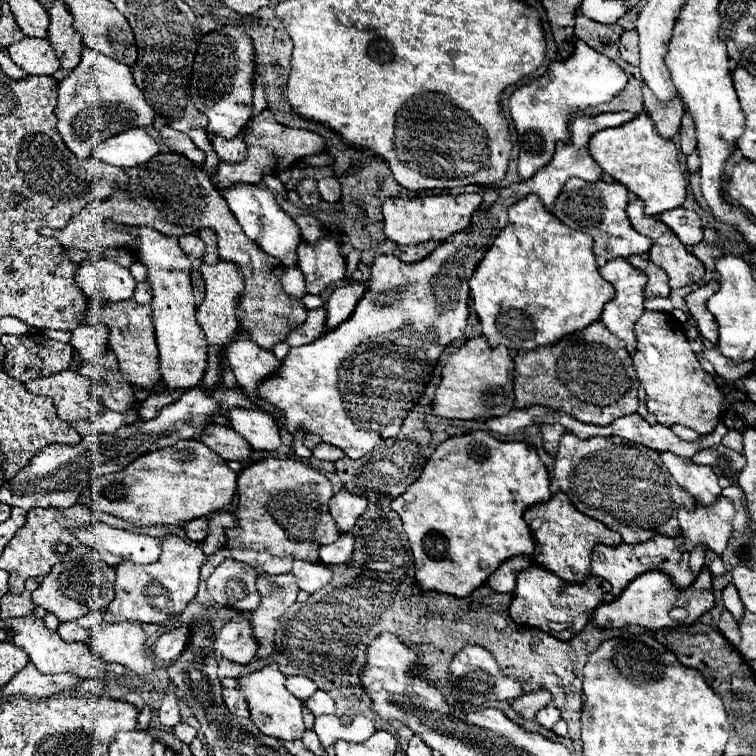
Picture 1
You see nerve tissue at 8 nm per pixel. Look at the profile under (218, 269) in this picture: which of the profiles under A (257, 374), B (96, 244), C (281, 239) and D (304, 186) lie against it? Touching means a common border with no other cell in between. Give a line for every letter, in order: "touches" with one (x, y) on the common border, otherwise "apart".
A: touches (230, 340)
B: touches (242, 290)
C: apart
D: apart

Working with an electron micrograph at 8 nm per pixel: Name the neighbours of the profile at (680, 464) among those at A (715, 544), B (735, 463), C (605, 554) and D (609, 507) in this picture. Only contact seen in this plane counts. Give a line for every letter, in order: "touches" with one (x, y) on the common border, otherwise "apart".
A: touches (708, 505)
B: touches (712, 471)
C: apart
D: touches (674, 478)

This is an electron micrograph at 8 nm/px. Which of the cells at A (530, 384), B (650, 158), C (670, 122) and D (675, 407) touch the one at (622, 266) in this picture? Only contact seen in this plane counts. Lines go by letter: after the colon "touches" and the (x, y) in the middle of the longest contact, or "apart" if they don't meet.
A: touches (616, 335)
B: apart
C: apart
D: touches (635, 333)

